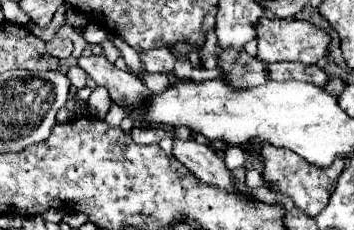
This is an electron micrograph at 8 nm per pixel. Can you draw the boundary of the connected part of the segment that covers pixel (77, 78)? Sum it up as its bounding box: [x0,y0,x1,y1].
[67,66,87,90]

